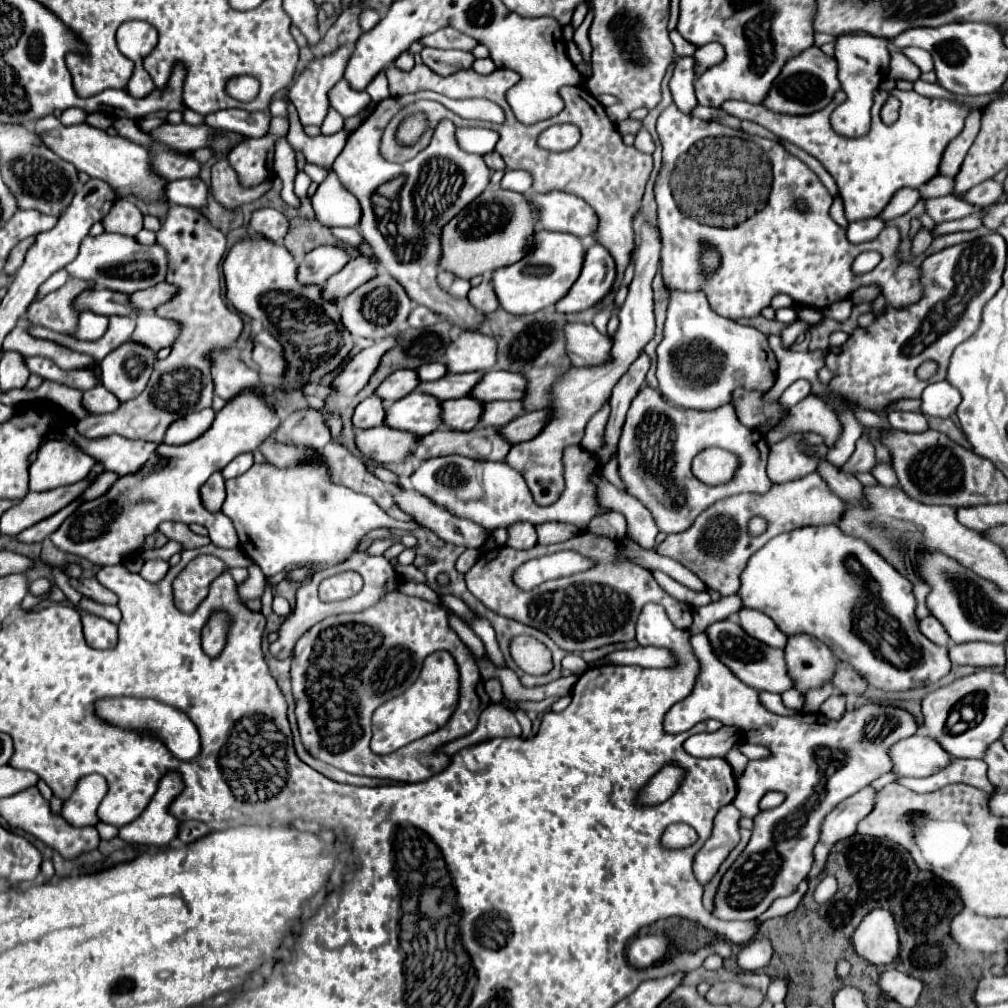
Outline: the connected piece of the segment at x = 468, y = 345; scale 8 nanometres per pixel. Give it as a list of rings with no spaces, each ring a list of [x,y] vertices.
[[[461,332],[445,348],[443,362],[449,374],[485,374],[495,368],[495,340],[481,332]]]

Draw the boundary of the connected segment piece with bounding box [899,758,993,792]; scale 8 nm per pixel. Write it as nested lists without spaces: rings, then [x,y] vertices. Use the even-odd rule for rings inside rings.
[[[953,758],[949,762],[949,766],[935,772],[933,776],[927,776],[927,778],[899,778],[899,784],[907,786],[915,792],[931,792],[931,790],[937,790],[937,788],[941,788],[945,784],[951,784],[951,782],[971,784],[979,790],[993,790],[985,772],[987,772],[987,766],[985,766],[983,758]]]

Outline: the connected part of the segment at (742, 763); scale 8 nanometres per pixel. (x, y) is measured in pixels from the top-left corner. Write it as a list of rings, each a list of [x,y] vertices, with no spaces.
[[[739,742],[729,750],[729,754],[725,756],[725,760],[731,764],[731,768],[733,768],[737,774],[741,774],[741,772],[745,770],[745,766],[747,766],[749,760],[747,760],[747,758],[737,750],[737,748],[739,748]]]

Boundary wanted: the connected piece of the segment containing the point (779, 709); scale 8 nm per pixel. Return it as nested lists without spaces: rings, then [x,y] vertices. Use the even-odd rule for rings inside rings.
[[[759,692],[759,698],[761,698],[761,704],[769,710],[769,712],[775,712],[779,716],[785,716],[789,712],[789,708],[781,702],[781,696],[779,694],[771,694],[771,692]]]

